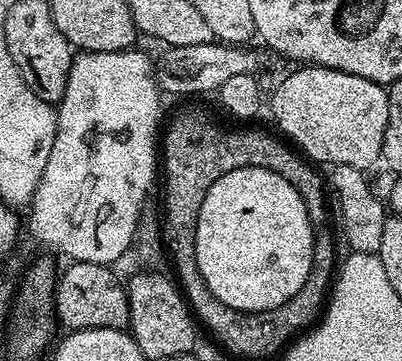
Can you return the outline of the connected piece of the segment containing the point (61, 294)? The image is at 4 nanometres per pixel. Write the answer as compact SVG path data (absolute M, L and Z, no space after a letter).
M73 260L56 278L54 317L65 330L124 329L130 319L128 291L107 265Z

